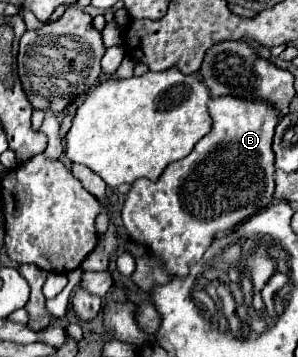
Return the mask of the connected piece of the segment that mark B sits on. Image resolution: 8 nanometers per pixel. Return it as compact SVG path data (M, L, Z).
M216 97L210 101L210 117L214 119L212 131L204 135L192 153L180 161L170 163L160 179L138 179L126 195L122 207L122 221L130 241L146 247L162 261L170 277L186 277L196 257L202 257L218 233L230 231L244 223L256 211L272 205L274 199L274 155L272 135L278 123L276 111L264 101L246 101L236 97Z

